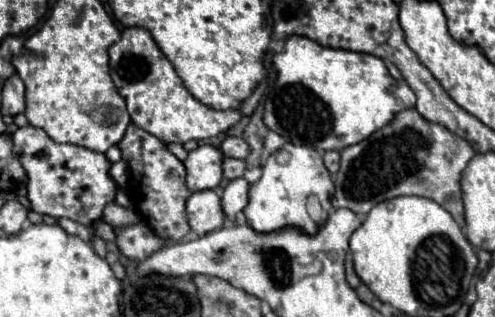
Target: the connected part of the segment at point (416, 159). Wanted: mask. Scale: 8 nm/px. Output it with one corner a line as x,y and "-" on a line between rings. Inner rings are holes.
409,107
399,111
391,123
365,141
341,151
341,169
333,177
335,195
331,203
335,209
345,207
365,217
371,207
381,201
399,195
419,195
439,203
461,227
465,227
461,175
473,157
475,149
465,143
465,139
453,135
439,123
429,123
415,107

